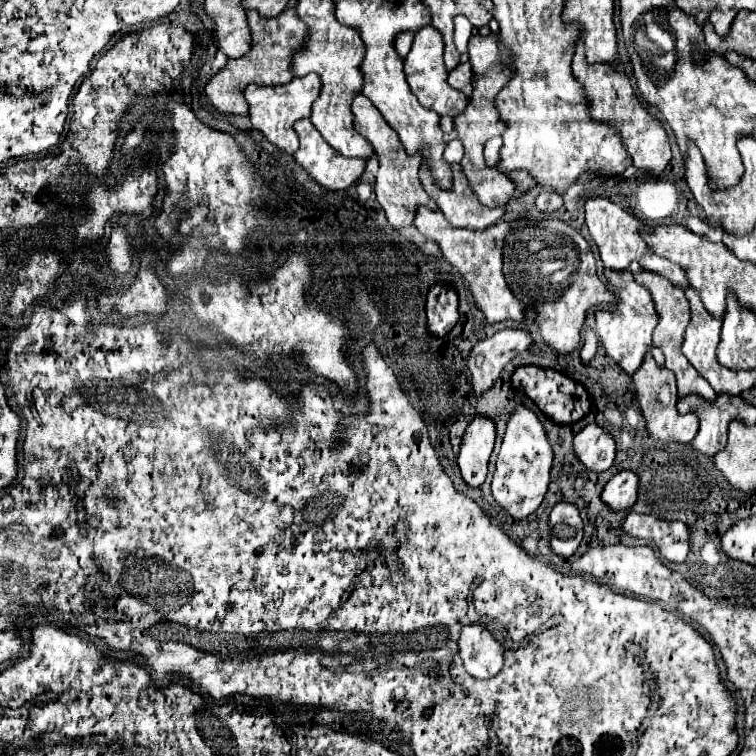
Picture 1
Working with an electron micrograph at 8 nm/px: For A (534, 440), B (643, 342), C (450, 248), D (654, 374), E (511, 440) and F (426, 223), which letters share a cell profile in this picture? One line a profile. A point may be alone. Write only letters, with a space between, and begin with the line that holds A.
A E
B
C F
D

